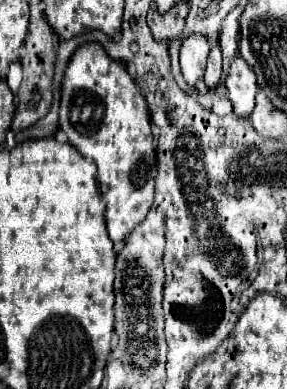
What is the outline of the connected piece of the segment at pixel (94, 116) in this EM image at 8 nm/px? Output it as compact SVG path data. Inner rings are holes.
M98 43L80 47L66 67L60 129L66 133L72 147L98 165L98 185L106 199L108 235L114 243L122 243L146 217L154 199L154 135L140 87L126 73L124 65L112 61Z

